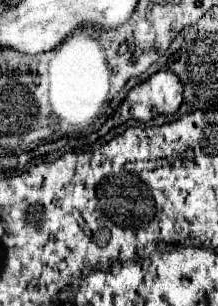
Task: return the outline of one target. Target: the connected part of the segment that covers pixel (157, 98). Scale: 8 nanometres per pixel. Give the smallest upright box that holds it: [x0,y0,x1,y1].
[119,70,183,120]

